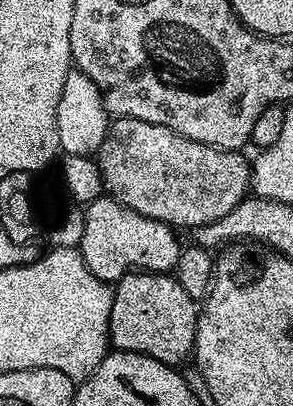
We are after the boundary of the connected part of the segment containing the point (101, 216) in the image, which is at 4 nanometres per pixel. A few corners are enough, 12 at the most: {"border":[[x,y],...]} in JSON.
{"border":[[103,195],[78,244],[92,275],[173,274],[183,242]]}

